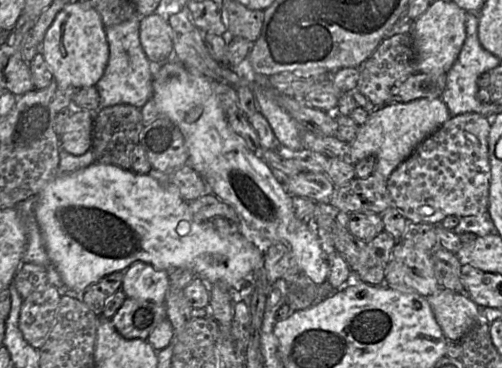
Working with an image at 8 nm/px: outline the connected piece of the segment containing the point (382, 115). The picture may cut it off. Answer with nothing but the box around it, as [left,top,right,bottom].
[350,97,450,180]

